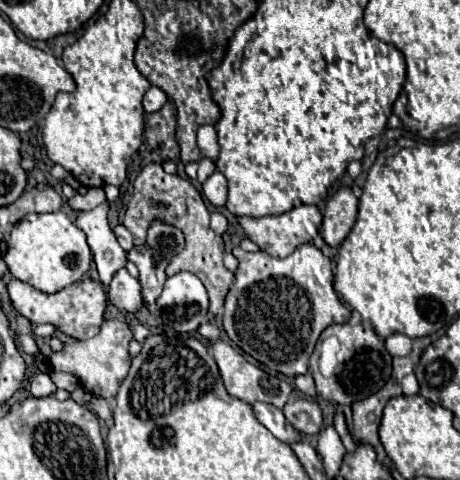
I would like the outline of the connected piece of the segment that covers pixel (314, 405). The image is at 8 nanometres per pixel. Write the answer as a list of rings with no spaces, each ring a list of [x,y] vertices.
[[[295,399],[283,407],[283,415],[303,435],[315,435],[323,427],[323,411],[317,401]]]

